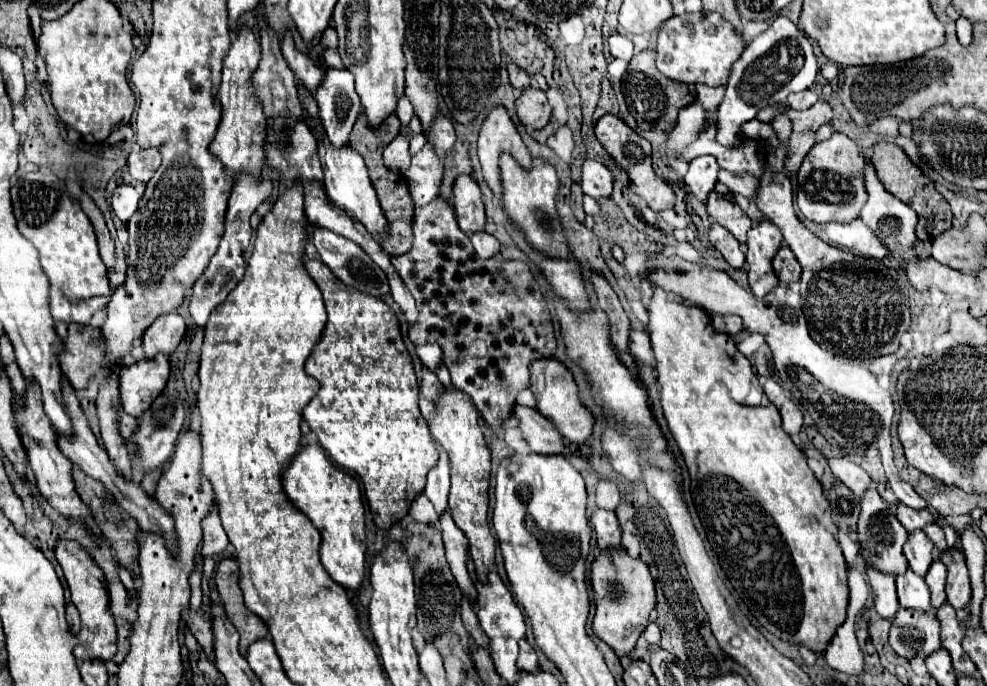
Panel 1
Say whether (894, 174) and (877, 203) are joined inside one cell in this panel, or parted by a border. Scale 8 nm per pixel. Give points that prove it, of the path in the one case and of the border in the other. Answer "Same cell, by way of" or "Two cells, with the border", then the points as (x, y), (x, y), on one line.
Two cells, with the border (870, 155), (877, 175), (887, 188), (887, 191), (903, 203), (906, 203), (917, 213), (918, 221), (915, 229), (917, 241)

